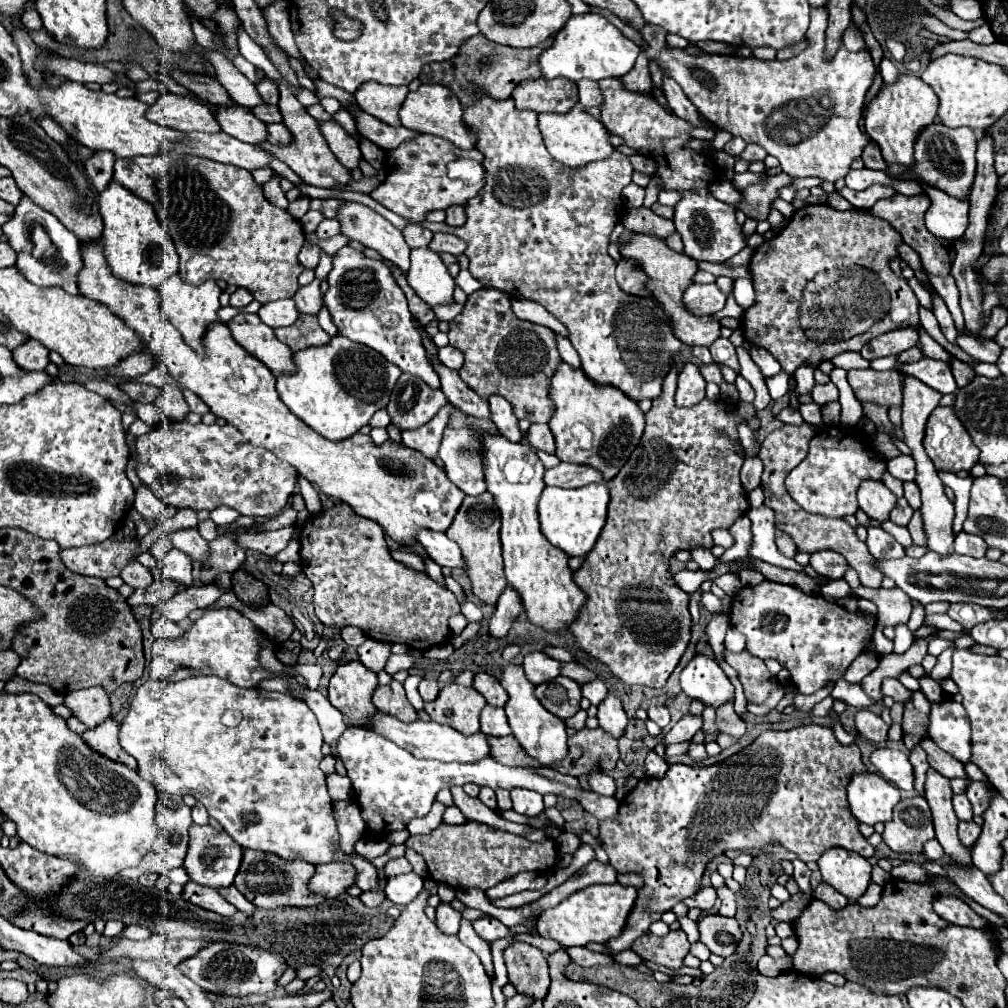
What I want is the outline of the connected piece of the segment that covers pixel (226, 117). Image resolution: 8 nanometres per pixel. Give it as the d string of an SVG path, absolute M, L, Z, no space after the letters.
M246 106L218 108L216 120L226 134L242 142L262 144L268 140L268 126L262 120L256 120L256 116Z

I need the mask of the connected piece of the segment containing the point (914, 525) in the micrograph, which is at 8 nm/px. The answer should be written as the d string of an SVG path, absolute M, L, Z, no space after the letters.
M914 512L912 520L910 520L910 534L912 534L912 540L914 544L918 546L926 546L926 536L924 536L924 530L922 530L922 518L920 518L920 512Z

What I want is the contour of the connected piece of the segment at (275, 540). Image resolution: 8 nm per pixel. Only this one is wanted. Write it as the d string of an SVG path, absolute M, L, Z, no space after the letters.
M280 528L272 532L244 532L238 536L238 544L248 550L258 550L268 556L276 556L288 546L292 538L292 528Z

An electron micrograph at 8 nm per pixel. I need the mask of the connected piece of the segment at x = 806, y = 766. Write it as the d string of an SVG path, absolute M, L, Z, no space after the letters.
M808 724L792 730L764 730L750 746L712 766L694 768L686 764L670 764L664 778L642 778L620 804L620 820L600 822L600 842L610 864L620 874L636 872L644 876L644 886L638 890L636 908L632 908L624 932L604 946L610 954L630 948L632 942L638 936L644 936L648 926L660 920L666 910L672 910L674 904L694 896L700 890L706 864L728 850L780 844L794 852L802 862L816 862L826 848L842 846L870 858L874 848L860 834L860 822L852 818L846 798L846 788L852 776L864 772L866 766L860 760L856 742L850 748L844 748L844 744L836 740L832 728Z

